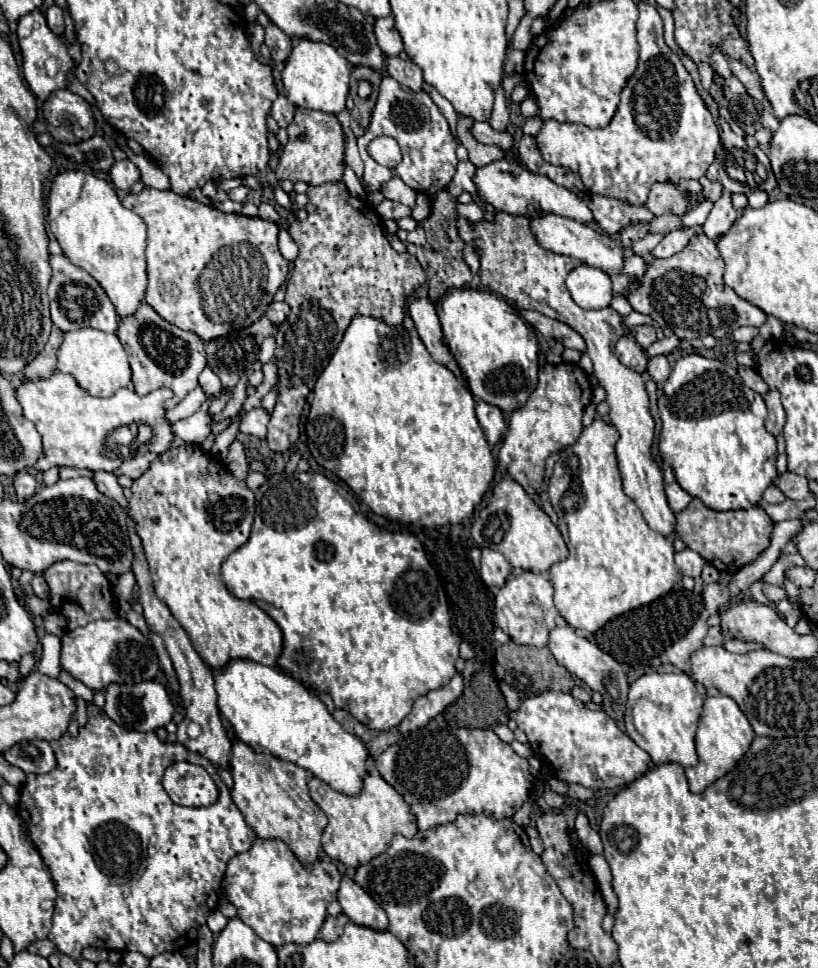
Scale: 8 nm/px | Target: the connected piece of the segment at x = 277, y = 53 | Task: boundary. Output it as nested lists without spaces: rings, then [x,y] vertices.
[[[270,23],[266,27],[266,39],[264,39],[264,43],[268,45],[274,63],[286,61],[288,53],[292,51],[292,39],[284,31],[280,31],[274,23]]]

